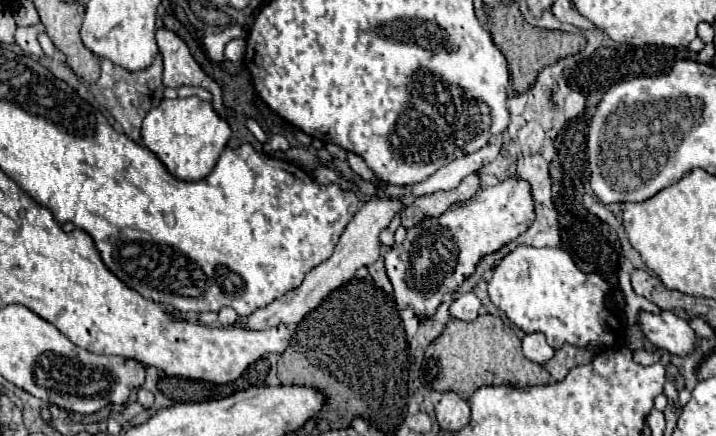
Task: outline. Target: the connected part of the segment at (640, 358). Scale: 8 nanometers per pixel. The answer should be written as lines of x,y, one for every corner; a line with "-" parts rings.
635,350
633,352
633,360
641,366
649,366
649,364
655,364
659,358
661,358
663,350
655,350
653,354
651,352
645,352
645,350

